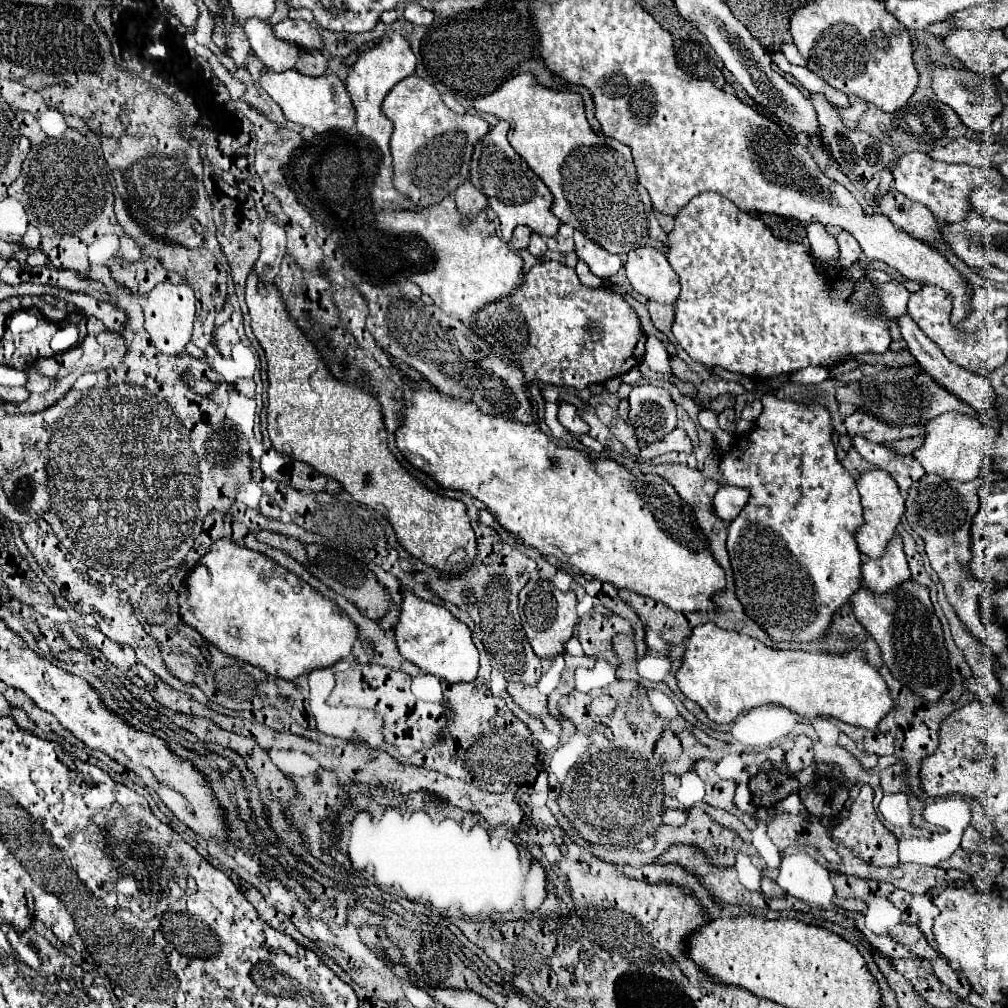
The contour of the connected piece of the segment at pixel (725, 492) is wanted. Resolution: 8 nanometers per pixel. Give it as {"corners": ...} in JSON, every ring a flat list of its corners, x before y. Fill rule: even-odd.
{"corners":[[721,486,715,494,713,506,715,506,715,514,729,524,735,516,739,516,739,512,743,510,743,506,749,500,749,490,747,488,739,488,739,486]]}

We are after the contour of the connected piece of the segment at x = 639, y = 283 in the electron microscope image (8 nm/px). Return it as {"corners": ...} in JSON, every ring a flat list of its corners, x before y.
{"corners":[[637,246,627,252,625,272,631,286,649,300,673,304,679,296,681,286,675,270,671,270,663,252,653,246]]}

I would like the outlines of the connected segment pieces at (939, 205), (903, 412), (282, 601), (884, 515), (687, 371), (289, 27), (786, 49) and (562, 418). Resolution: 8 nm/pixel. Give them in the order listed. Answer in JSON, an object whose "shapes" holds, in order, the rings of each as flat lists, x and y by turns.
{"shapes":[[[909,152,903,154,893,170,895,188,911,198,913,202,919,202,927,206,937,220,943,222,961,222,967,218,971,208,971,192,981,186,1005,186,1007,180,997,170,979,170,977,166,967,164,947,164,931,158,925,152]],[[913,366,909,376,899,380,857,380,845,386,837,386,837,402,851,404,855,410,867,410,867,414,875,414,875,418,883,418,891,422,891,426,913,426,913,424,927,424,929,420,937,418,945,412,959,412,977,418,977,410,957,398,953,392,937,384,921,366]],[[229,538,213,542,211,550,191,570,185,588,179,594,181,618,197,628,209,642,213,642,225,654,231,654,243,662,259,666,267,674,295,680,317,668,331,668,351,654,351,648,359,636,355,622,335,606,329,598,321,596,305,582,265,582,265,556,263,552,235,544]],[[885,470,861,472,855,484,861,494,861,504,863,504,863,526,855,532,855,540,857,540,859,550,865,556,879,558,885,552,885,546,887,546,889,538,893,536,897,524,901,522,901,516,905,512,905,498,901,496,899,488,895,486,895,480]],[[671,356,671,368,673,374,682,380,691,381,695,386,702,383,701,377,693,372,687,364,677,356]],[[285,18,279,24,275,24,273,28,275,28,277,38,281,38,281,40,295,42,295,44,305,46,305,48,317,48,317,50,323,50,323,46,325,46,319,30,305,20]],[[783,44,783,46,781,46,781,52,783,52,783,56,785,56,791,64,807,66,807,64,805,64,805,60,803,60,803,56,799,54,799,50,797,50,793,44]],[[559,402,559,414,557,414,559,422,573,434,573,436,581,436,589,432,589,426,577,416,577,410,573,404,569,402]]]}

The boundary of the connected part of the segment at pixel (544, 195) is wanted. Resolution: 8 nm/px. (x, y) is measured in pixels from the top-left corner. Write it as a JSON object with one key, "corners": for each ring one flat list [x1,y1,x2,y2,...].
{"corners":[[499,120,477,144,471,156,471,182,485,194,489,208,501,220,503,240,509,242,513,228,523,224,541,236,555,236,559,230,559,218,551,214,553,194,541,182,541,178,523,162,523,158,507,142,509,124]]}

